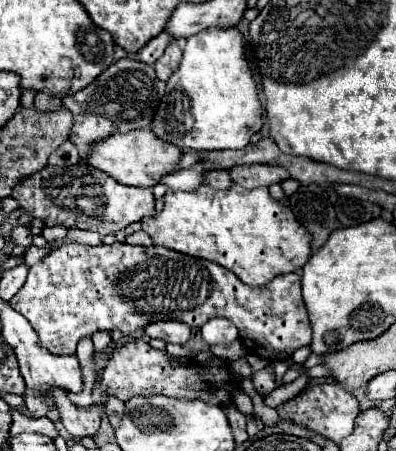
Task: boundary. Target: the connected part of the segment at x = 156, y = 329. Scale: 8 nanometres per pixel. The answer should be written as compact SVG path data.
M154 322L146 328L146 334L150 338L164 340L166 344L182 344L182 346L186 346L192 336L190 326L182 326L180 322Z

